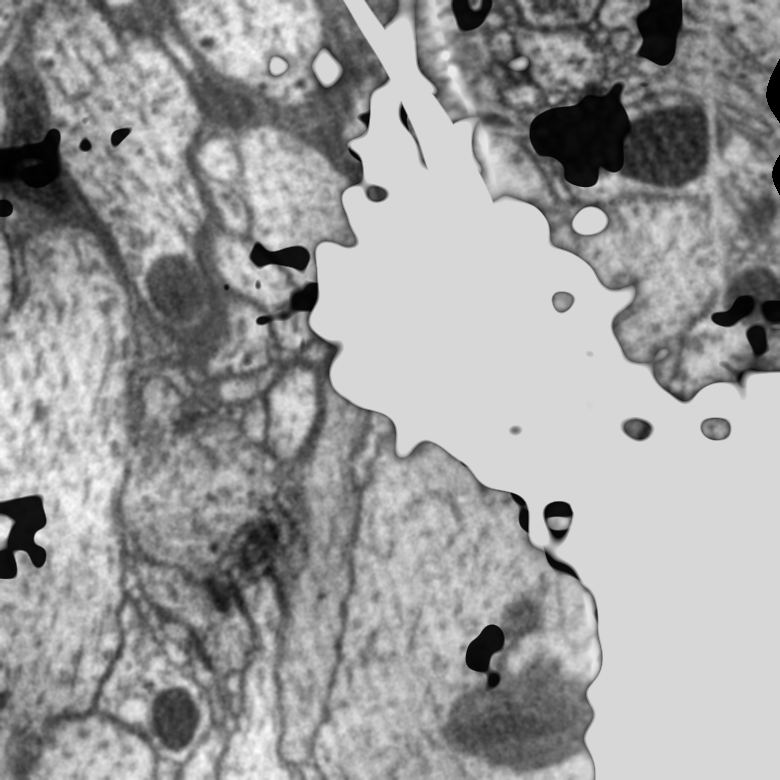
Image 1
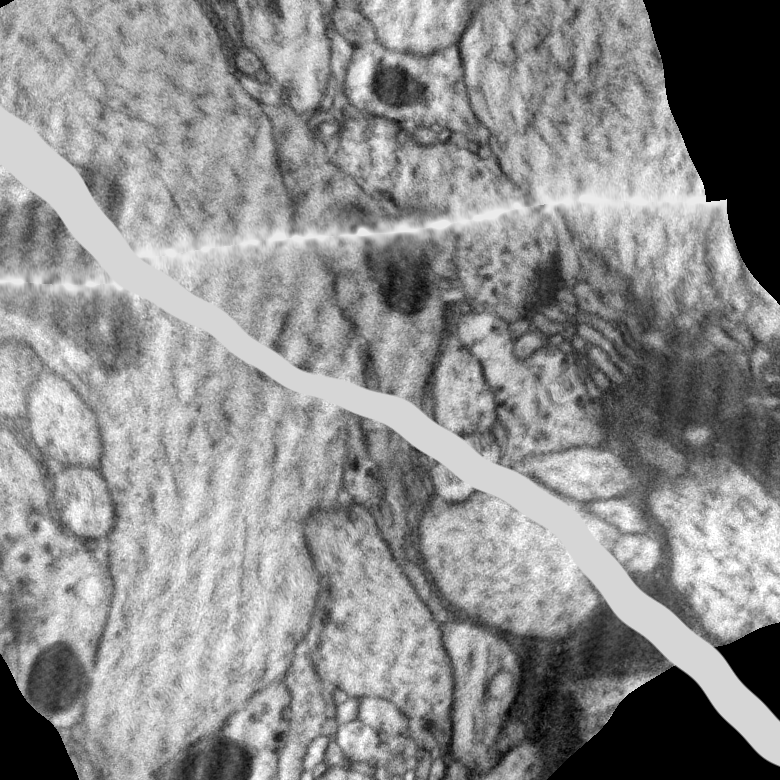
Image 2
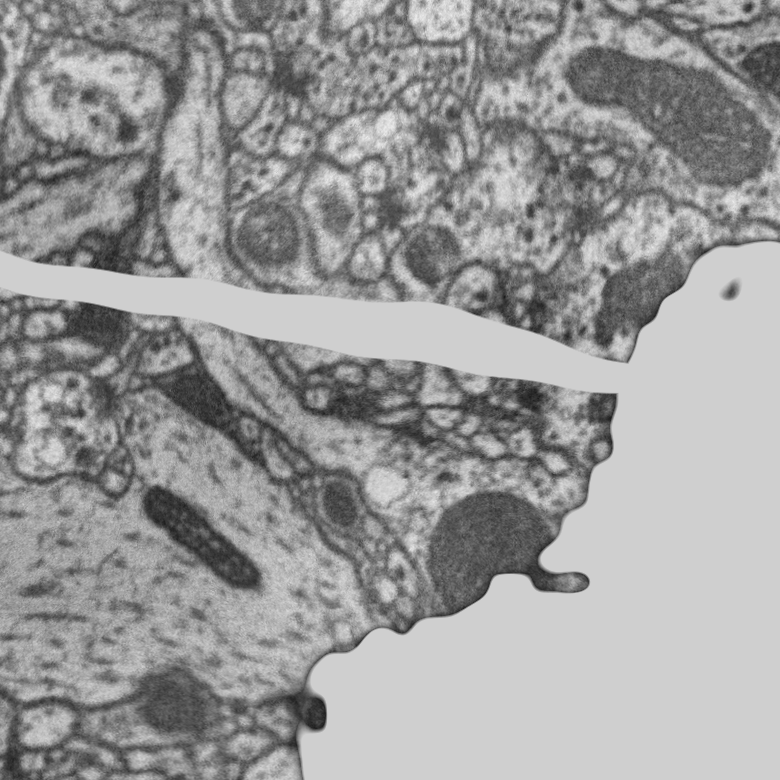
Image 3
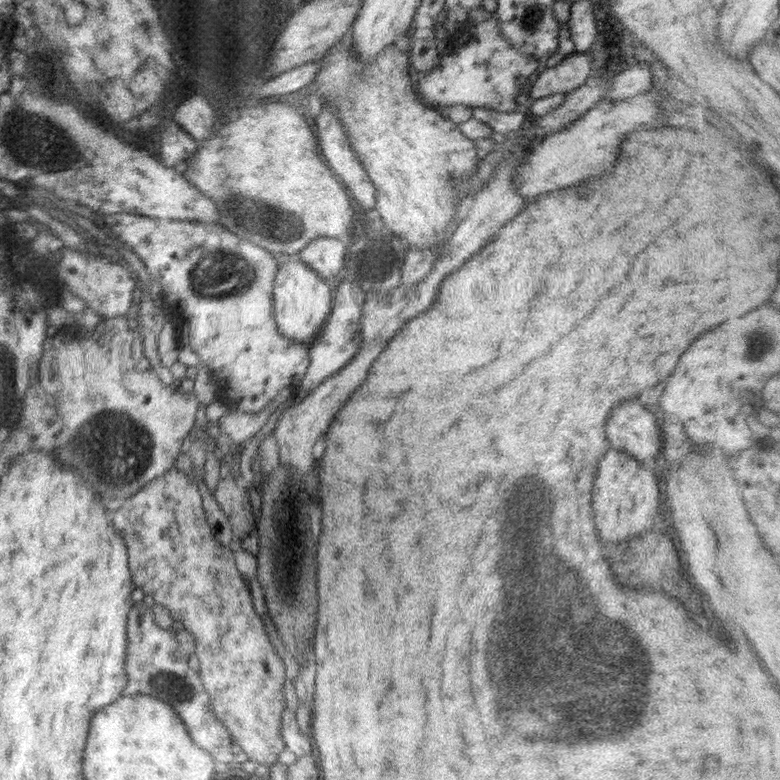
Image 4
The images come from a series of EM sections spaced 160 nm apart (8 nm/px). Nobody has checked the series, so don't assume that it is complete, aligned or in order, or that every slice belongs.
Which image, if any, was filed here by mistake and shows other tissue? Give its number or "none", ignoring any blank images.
3

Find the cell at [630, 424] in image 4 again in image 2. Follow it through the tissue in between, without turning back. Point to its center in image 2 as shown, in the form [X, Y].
[79, 498]

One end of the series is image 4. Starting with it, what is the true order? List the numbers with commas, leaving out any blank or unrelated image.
4, 2, 1

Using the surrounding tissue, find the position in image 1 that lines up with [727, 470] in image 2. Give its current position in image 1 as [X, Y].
[85, 185]

